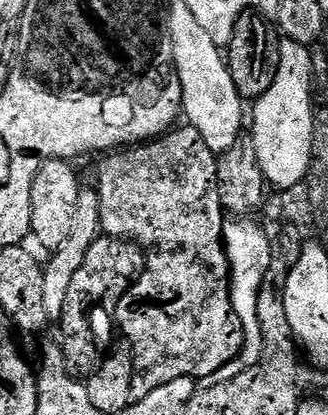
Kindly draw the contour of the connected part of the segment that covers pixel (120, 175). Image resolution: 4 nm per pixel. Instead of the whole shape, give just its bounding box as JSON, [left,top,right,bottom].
[93,128,237,394]

